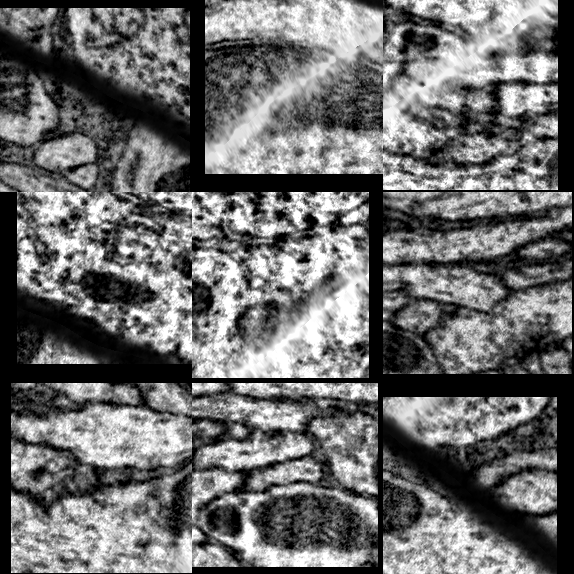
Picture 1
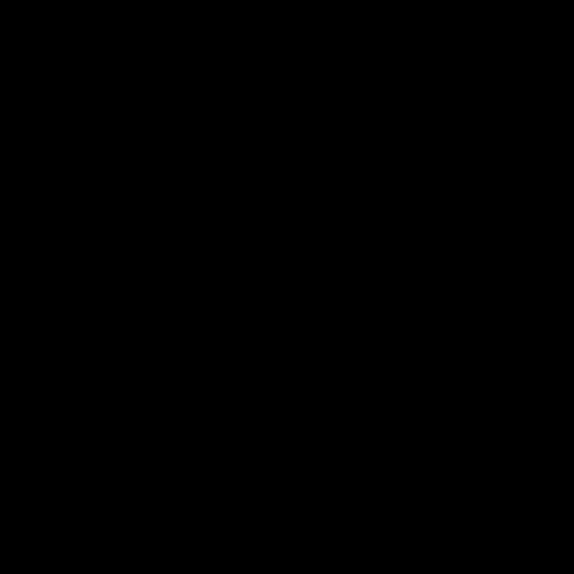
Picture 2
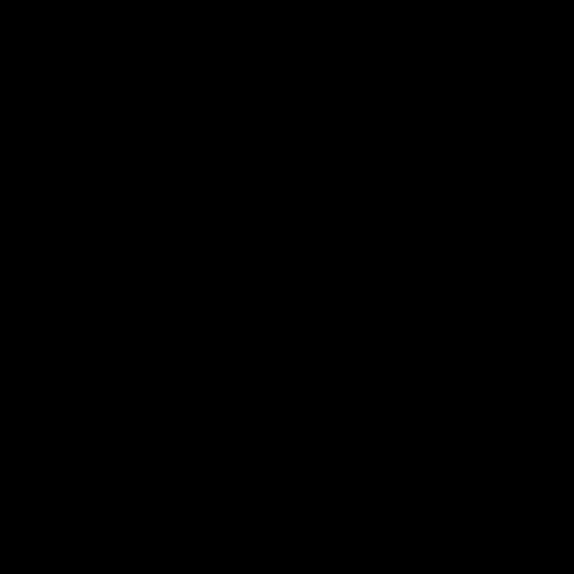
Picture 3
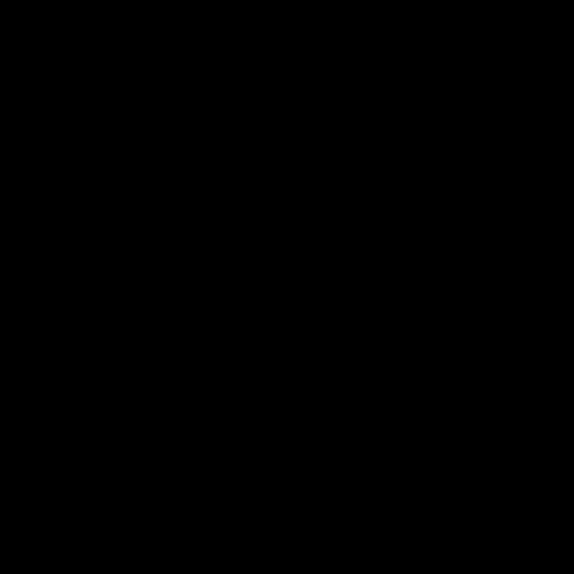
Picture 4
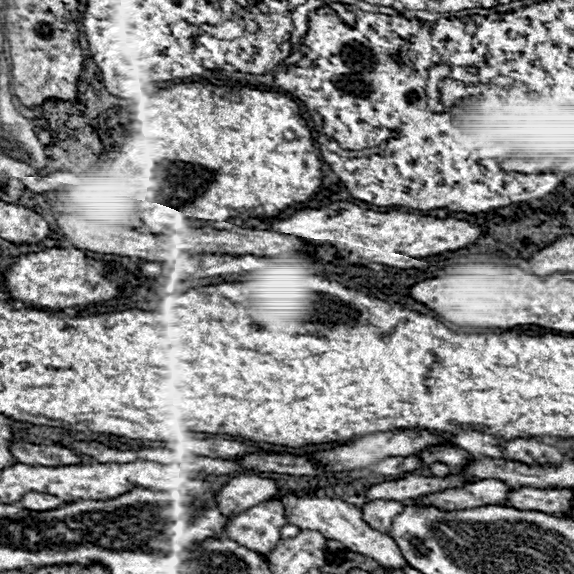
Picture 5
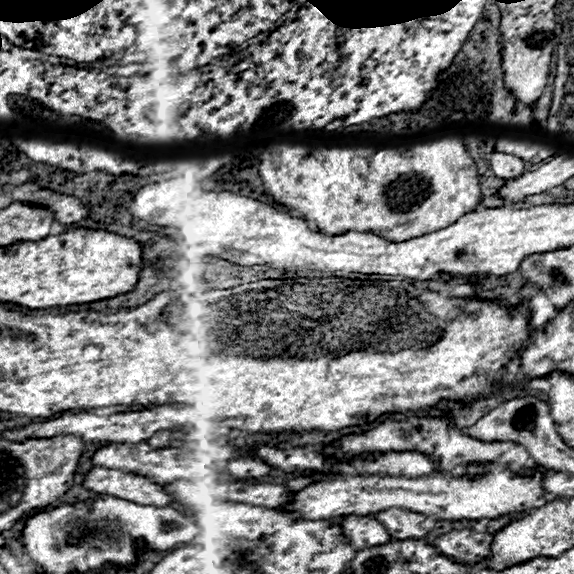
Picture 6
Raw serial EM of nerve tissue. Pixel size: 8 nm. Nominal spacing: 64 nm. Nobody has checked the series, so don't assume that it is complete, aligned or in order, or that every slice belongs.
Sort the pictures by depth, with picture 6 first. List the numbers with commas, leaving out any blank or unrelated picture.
6, 1, 5

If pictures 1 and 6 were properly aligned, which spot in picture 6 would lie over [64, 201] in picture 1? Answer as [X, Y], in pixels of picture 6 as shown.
[309, 36]

